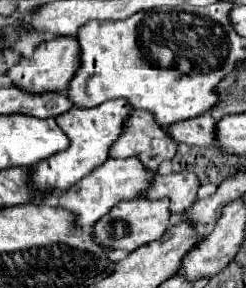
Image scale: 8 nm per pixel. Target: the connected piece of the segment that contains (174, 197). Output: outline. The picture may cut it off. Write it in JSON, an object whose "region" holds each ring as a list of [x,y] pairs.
{"region":[[[191,171],[171,173],[171,175],[155,173],[155,177],[151,179],[143,197],[153,199],[153,201],[167,197],[171,201],[169,211],[183,213],[197,199],[197,189],[199,189],[199,179]]]}

